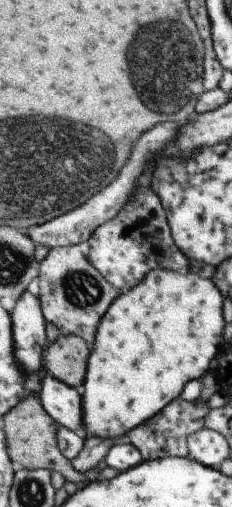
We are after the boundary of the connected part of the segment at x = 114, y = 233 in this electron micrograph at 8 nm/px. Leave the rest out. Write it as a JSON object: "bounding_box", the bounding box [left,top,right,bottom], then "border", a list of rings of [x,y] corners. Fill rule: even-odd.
{"bounding_box":[85,185,188,293],"border":[[[140,185],[135,191],[139,199],[133,205],[127,205],[125,211],[121,211],[117,217],[98,227],[85,246],[90,262],[109,283],[113,283],[123,293],[137,287],[145,273],[153,267],[163,267],[165,270],[176,272],[188,271],[187,257],[172,239],[171,228],[168,226],[167,216],[163,213],[164,208],[159,196]]]}

